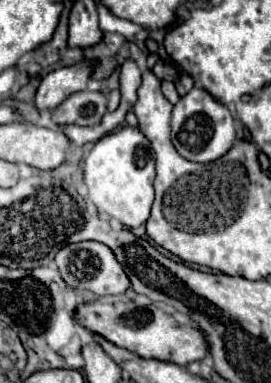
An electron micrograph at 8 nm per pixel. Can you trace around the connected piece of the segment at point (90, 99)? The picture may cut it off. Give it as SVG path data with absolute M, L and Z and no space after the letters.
M77 92L71 94L57 110L53 112L53 122L59 126L77 124L77 126L95 126L101 122L107 112L107 98L101 92Z

